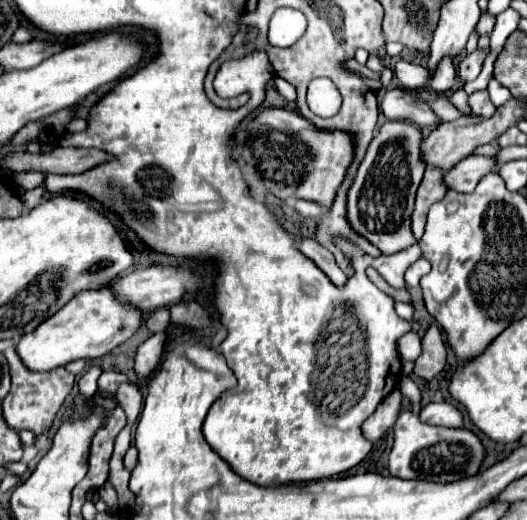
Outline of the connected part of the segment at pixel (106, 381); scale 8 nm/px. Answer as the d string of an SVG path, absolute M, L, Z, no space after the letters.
M104 371L98 379L98 386L100 390L115 395L120 383L124 382L131 382L126 375L114 371Z

